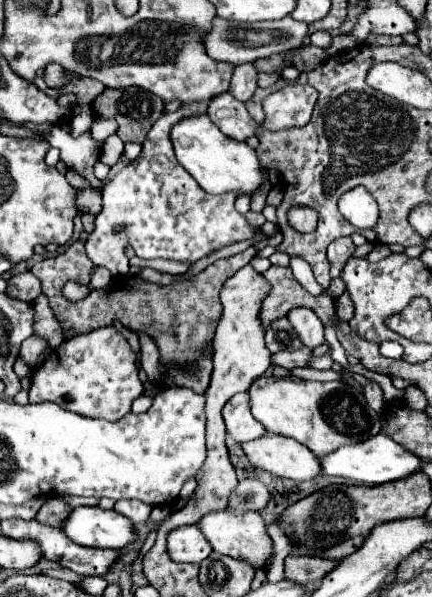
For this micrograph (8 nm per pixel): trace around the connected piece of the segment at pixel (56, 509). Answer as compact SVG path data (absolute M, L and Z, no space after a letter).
M50 498L38 512L36 520L46 524L46 526L54 526L54 528L62 528L62 518L66 518L66 514L70 514L70 506L60 500L60 498Z

